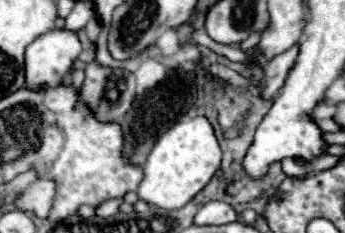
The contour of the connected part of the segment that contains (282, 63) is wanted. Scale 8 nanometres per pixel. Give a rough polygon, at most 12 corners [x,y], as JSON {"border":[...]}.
{"border":[[298,45],[274,57],[262,79],[262,99],[280,93]]}

